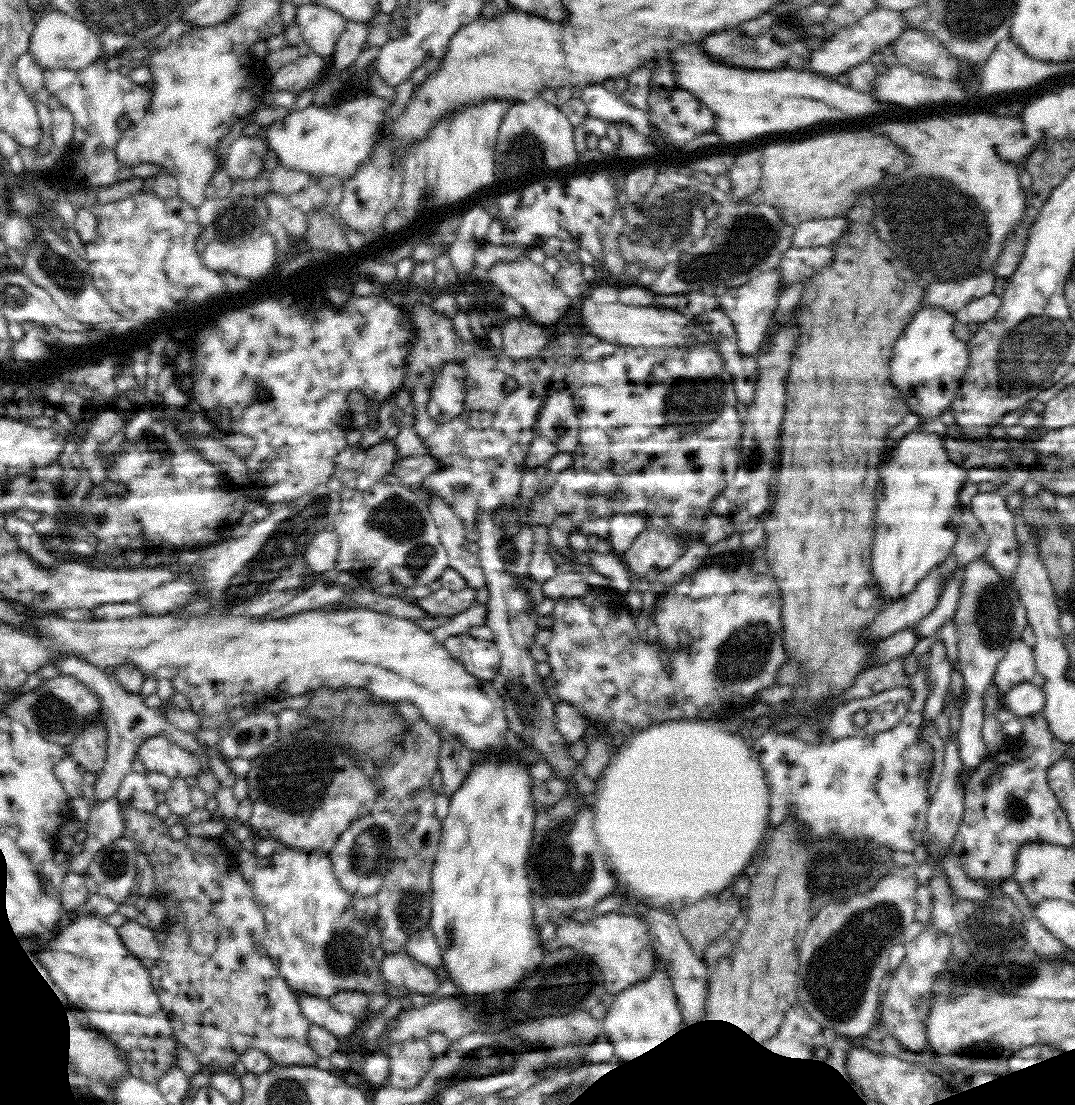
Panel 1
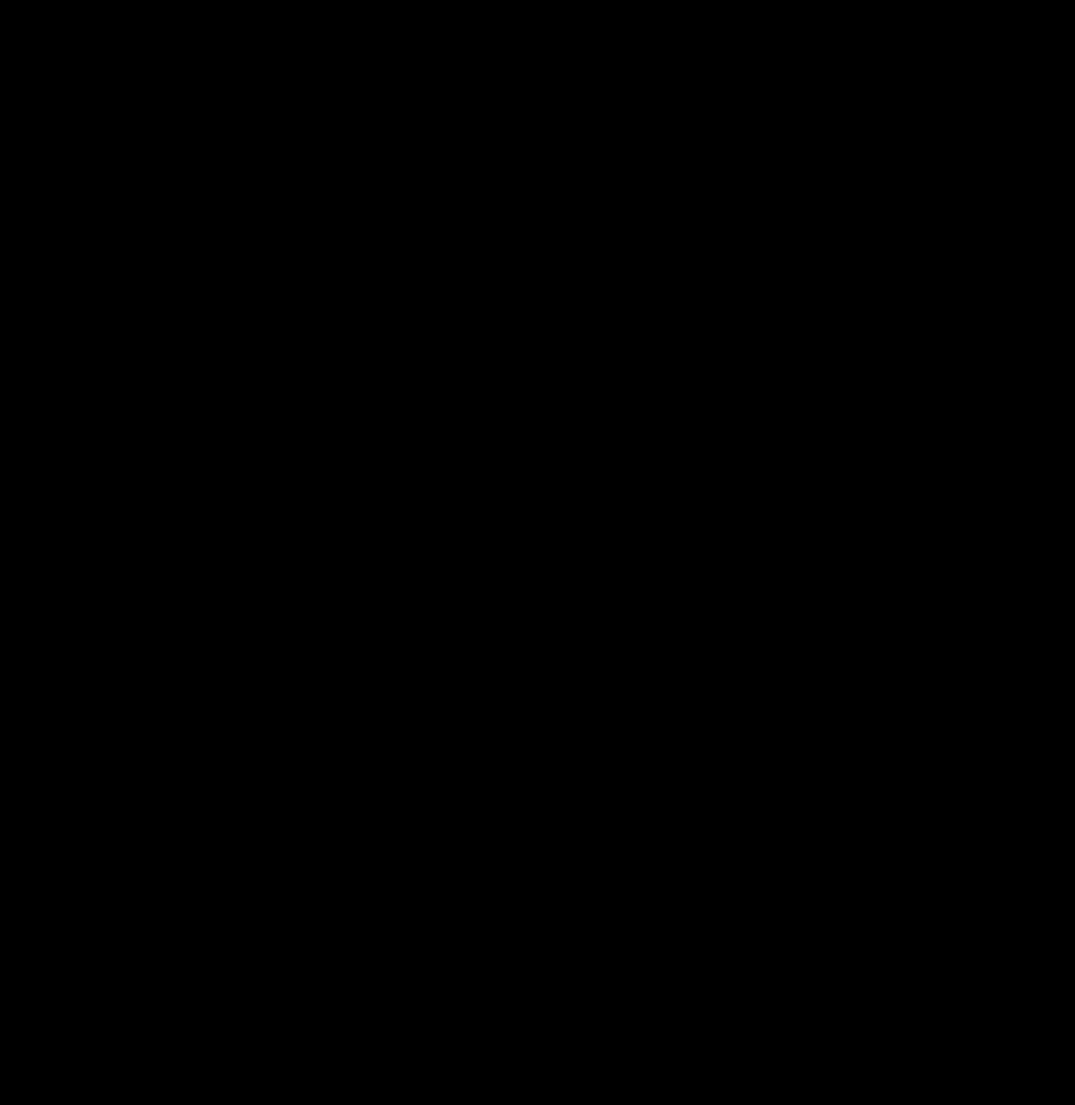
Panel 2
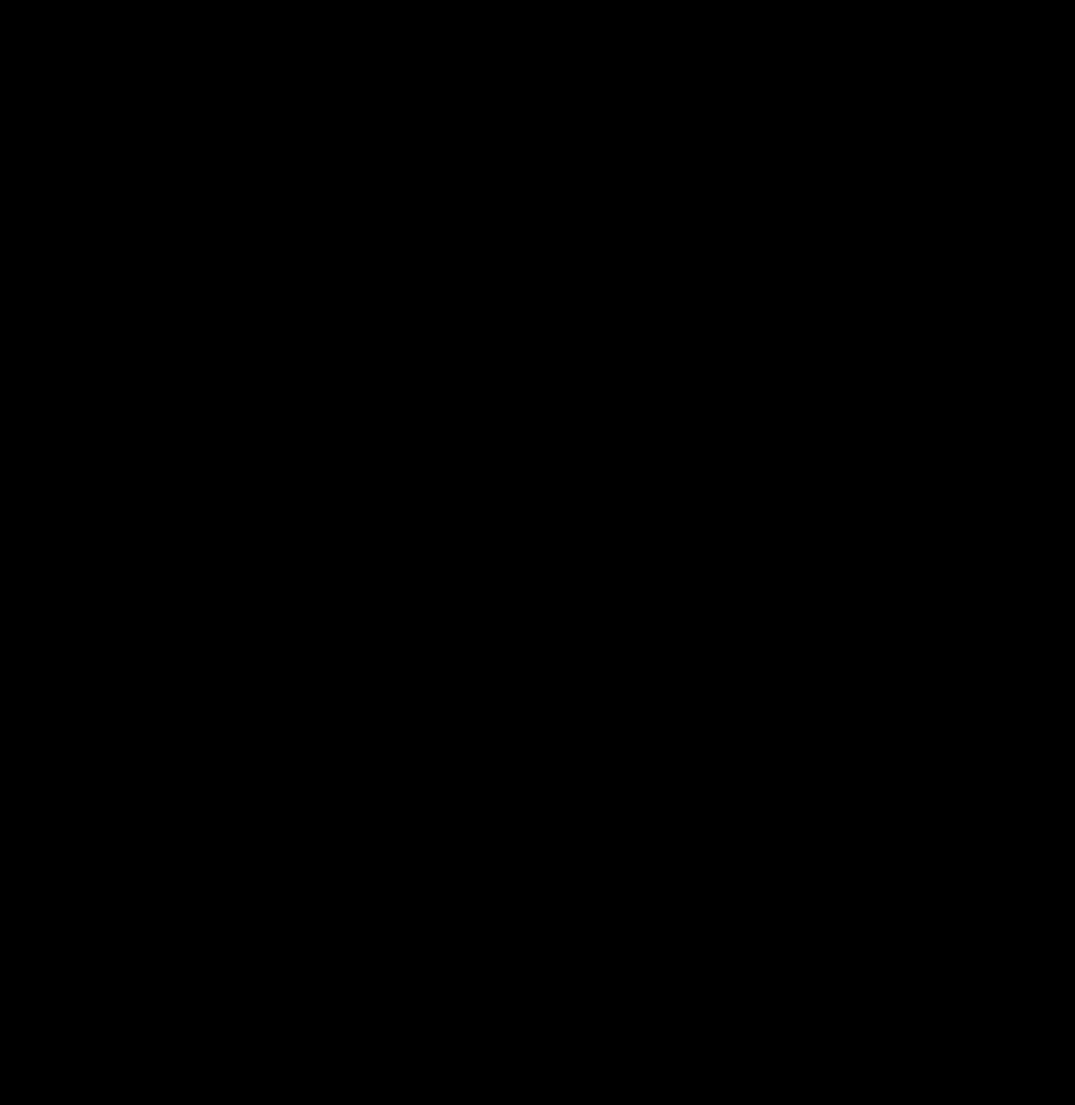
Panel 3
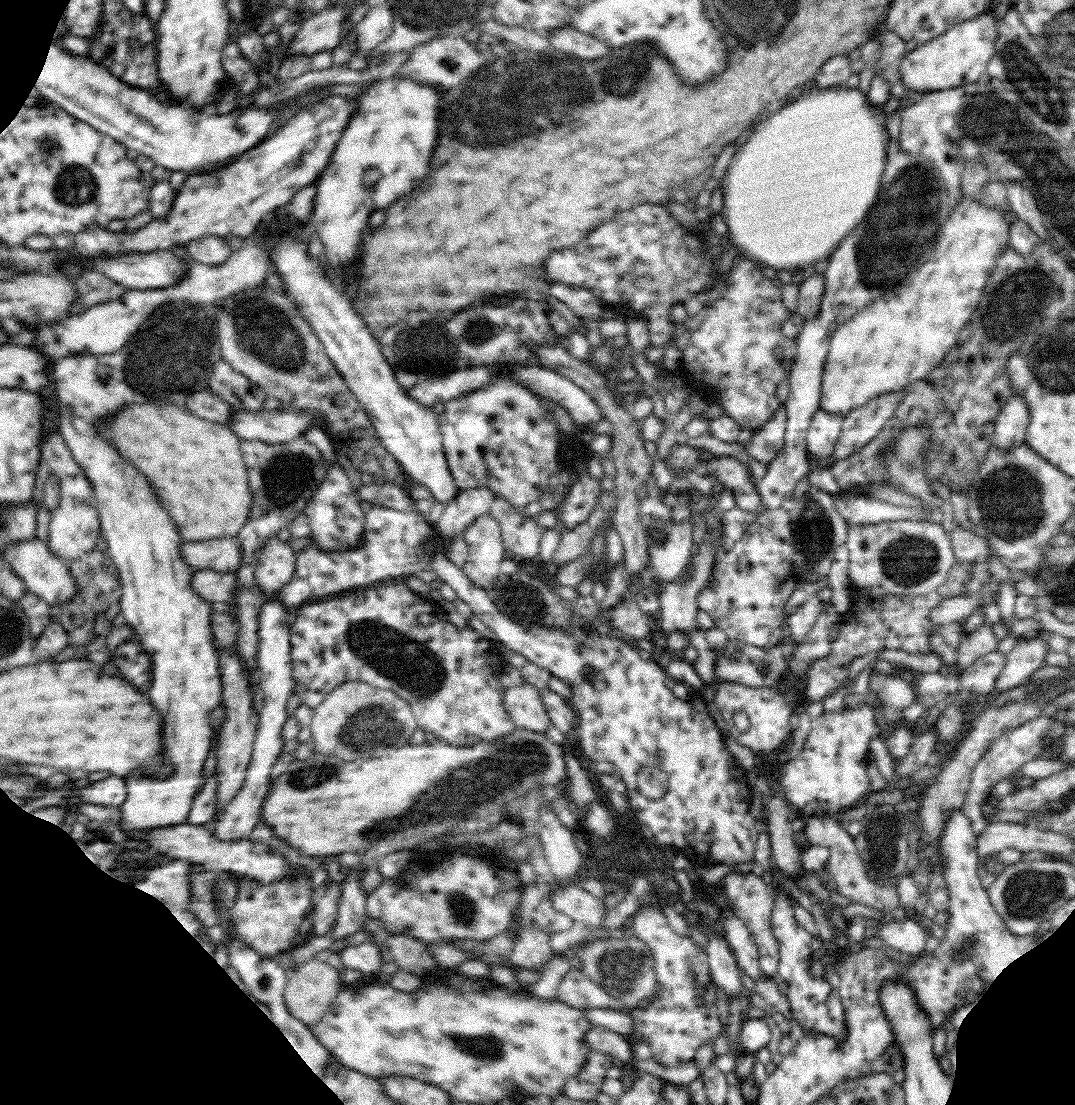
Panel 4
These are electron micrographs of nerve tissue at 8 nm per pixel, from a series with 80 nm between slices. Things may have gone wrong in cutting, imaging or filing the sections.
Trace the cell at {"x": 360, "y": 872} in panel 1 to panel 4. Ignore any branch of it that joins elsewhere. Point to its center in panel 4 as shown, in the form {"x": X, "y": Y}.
{"x": 1010, "y": 426}

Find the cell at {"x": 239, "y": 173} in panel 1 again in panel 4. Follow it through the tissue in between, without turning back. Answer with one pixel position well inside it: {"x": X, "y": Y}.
{"x": 533, "y": 949}

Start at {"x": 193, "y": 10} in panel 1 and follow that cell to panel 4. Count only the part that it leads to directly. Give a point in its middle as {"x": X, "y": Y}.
{"x": 412, "y": 1092}

